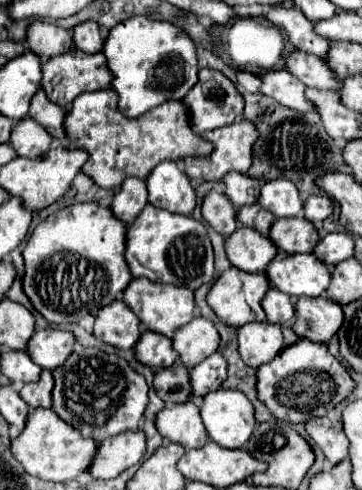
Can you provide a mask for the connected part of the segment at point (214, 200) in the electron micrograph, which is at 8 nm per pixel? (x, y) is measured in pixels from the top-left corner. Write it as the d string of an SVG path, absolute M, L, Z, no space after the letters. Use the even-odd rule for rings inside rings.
M214 189L204 197L202 217L224 237L236 231L236 225L238 225L234 203L224 193L218 193Z

